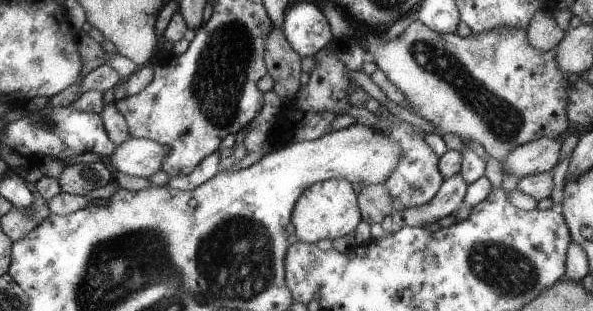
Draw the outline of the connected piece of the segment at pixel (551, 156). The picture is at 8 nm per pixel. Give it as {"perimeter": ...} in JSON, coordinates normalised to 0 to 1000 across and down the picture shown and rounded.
{"perimeter":[[[912,441],[899,457],[872,469],[855,495],[847,527],[850,559],[868,559],[875,572],[912,559],[933,543],[946,505],[949,441],[936,447]]]}

